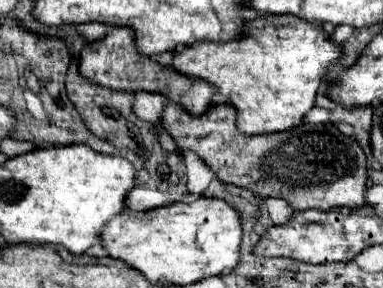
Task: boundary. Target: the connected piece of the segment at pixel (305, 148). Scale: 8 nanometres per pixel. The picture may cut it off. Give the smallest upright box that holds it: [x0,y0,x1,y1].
[159,103,367,211]

